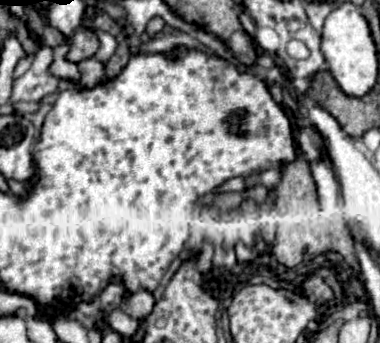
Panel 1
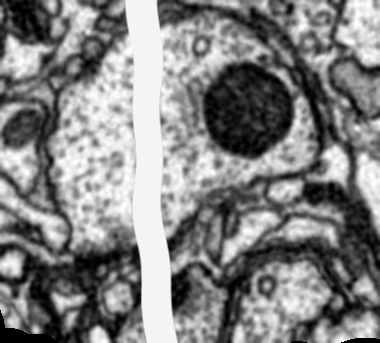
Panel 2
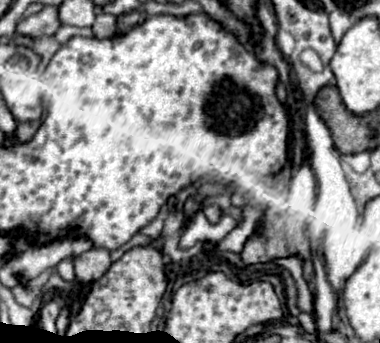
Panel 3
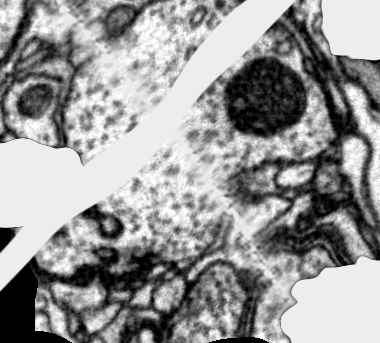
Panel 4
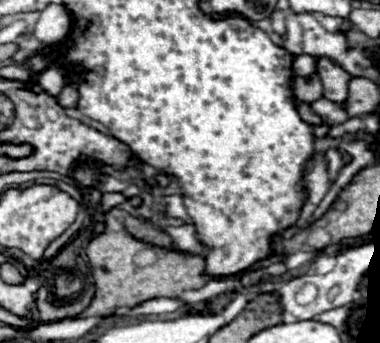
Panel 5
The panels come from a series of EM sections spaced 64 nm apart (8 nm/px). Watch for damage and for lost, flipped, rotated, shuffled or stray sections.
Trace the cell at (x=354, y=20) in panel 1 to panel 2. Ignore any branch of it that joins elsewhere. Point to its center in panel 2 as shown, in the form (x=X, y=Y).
(x=367, y=26)

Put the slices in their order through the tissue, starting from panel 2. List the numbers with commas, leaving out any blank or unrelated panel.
2, 4, 3, 1, 5

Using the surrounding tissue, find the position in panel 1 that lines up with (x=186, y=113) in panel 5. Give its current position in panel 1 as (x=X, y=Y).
(x=131, y=190)

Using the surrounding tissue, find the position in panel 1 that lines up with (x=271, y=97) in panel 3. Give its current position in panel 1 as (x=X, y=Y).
(x=270, y=97)

